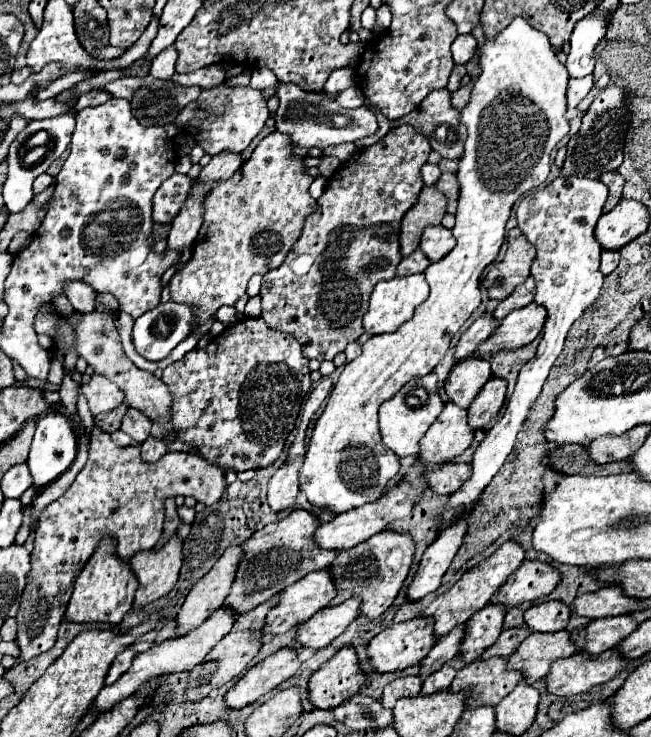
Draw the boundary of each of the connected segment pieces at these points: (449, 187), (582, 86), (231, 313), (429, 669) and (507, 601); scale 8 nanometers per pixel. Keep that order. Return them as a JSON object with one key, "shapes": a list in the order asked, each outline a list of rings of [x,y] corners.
{"shapes":[[[[441,174],[441,178],[435,182],[435,188],[445,194],[447,198],[447,212],[455,214],[457,210],[457,196],[459,196],[459,186],[455,174]]],[[[591,74],[585,76],[585,78],[569,80],[569,86],[567,86],[567,106],[569,106],[569,110],[573,110],[587,96],[591,86],[593,86],[593,76]]],[[[221,306],[217,312],[215,312],[215,318],[223,324],[233,324],[237,322],[237,312],[233,306]]],[[[463,624],[453,628],[447,636],[441,636],[437,640],[437,644],[431,648],[431,652],[421,660],[421,674],[429,676],[435,670],[439,670],[447,660],[457,656],[459,648],[461,648],[461,642],[463,642],[463,636],[465,636],[465,626]]],[[[523,560],[523,564],[507,578],[507,582],[493,594],[493,604],[505,604],[507,608],[523,602],[533,602],[551,594],[561,580],[559,570],[547,562]]]]}

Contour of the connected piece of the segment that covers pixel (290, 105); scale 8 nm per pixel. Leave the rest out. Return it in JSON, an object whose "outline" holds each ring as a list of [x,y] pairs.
{"outline":[[[255,68],[251,74],[251,88],[275,88],[275,96],[279,98],[279,110],[277,110],[277,130],[285,132],[291,136],[291,142],[295,146],[303,148],[327,148],[327,146],[337,146],[345,142],[357,142],[367,136],[375,136],[379,126],[375,114],[359,106],[355,110],[345,110],[341,108],[335,100],[329,100],[327,96],[321,96],[317,92],[305,92],[295,84],[283,84],[275,78],[275,74],[269,68]]]}

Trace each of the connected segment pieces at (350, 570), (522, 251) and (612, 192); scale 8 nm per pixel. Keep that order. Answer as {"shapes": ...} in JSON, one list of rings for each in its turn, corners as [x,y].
{"shapes":[[[[383,530],[377,536],[369,538],[367,542],[347,552],[339,552],[339,556],[329,566],[337,584],[337,596],[329,604],[337,606],[351,596],[359,596],[361,614],[369,618],[379,618],[393,604],[399,590],[403,588],[403,582],[409,576],[413,554],[415,554],[415,540],[411,538],[411,534],[391,530]]],[[[519,228],[509,230],[507,244],[505,258],[493,264],[483,280],[483,288],[493,300],[505,300],[515,286],[525,282],[535,258],[535,246],[523,236],[523,232],[519,232]]],[[[605,172],[603,176],[601,176],[601,180],[603,180],[603,184],[609,188],[609,198],[607,198],[607,202],[605,202],[605,208],[603,208],[603,212],[609,212],[609,210],[613,210],[615,206],[617,206],[617,202],[621,200],[621,190],[623,190],[623,176],[619,174],[619,172]]]]}

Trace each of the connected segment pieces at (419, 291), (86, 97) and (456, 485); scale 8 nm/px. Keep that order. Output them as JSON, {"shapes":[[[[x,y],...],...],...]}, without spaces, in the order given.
{"shapes":[[[[413,274],[413,276],[403,276],[403,278],[393,278],[379,282],[371,294],[371,304],[367,314],[363,316],[363,328],[369,336],[383,334],[383,332],[395,332],[405,320],[413,316],[413,310],[417,304],[421,304],[429,296],[429,284],[425,282],[423,274]]],[[[95,90],[95,92],[83,94],[83,96],[77,98],[75,110],[79,112],[79,110],[83,110],[83,108],[87,108],[87,106],[101,106],[101,104],[105,104],[109,98],[111,98],[111,94],[105,92],[105,90]]],[[[445,462],[427,472],[431,490],[437,494],[451,494],[463,486],[463,480],[471,478],[471,464]]]]}

